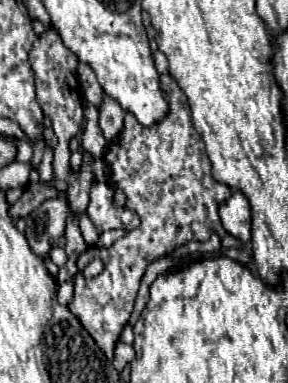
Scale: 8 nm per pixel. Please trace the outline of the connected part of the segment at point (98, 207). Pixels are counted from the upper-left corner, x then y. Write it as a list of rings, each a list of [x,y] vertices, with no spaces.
[[[94,182],[94,188],[90,190],[90,204],[88,204],[88,218],[92,220],[98,234],[112,230],[112,228],[124,228],[120,222],[122,208],[116,208],[112,204],[114,190],[106,182]]]

